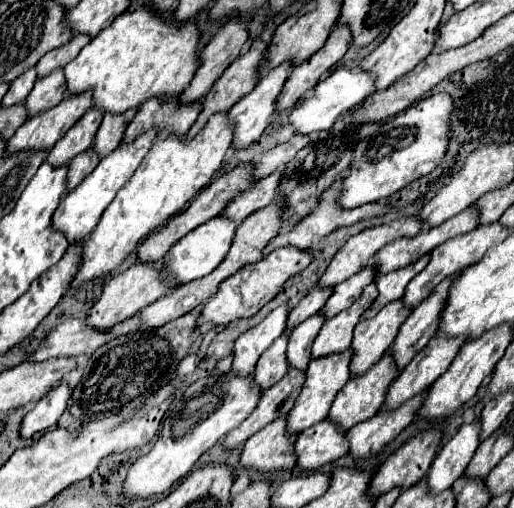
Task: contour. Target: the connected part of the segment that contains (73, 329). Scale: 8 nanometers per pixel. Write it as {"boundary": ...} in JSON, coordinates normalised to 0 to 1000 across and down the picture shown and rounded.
{"boundary":[[[259,622],[235,638],[228,638],[212,654],[185,654],[169,646],[165,630],[142,626],[111,638],[99,657],[76,677],[68,697],[56,705],[64,713],[88,713],[95,705],[126,705],[126,701],[177,701],[193,681],[208,669],[228,665],[235,657],[263,654],[270,646],[270,622]]]}

